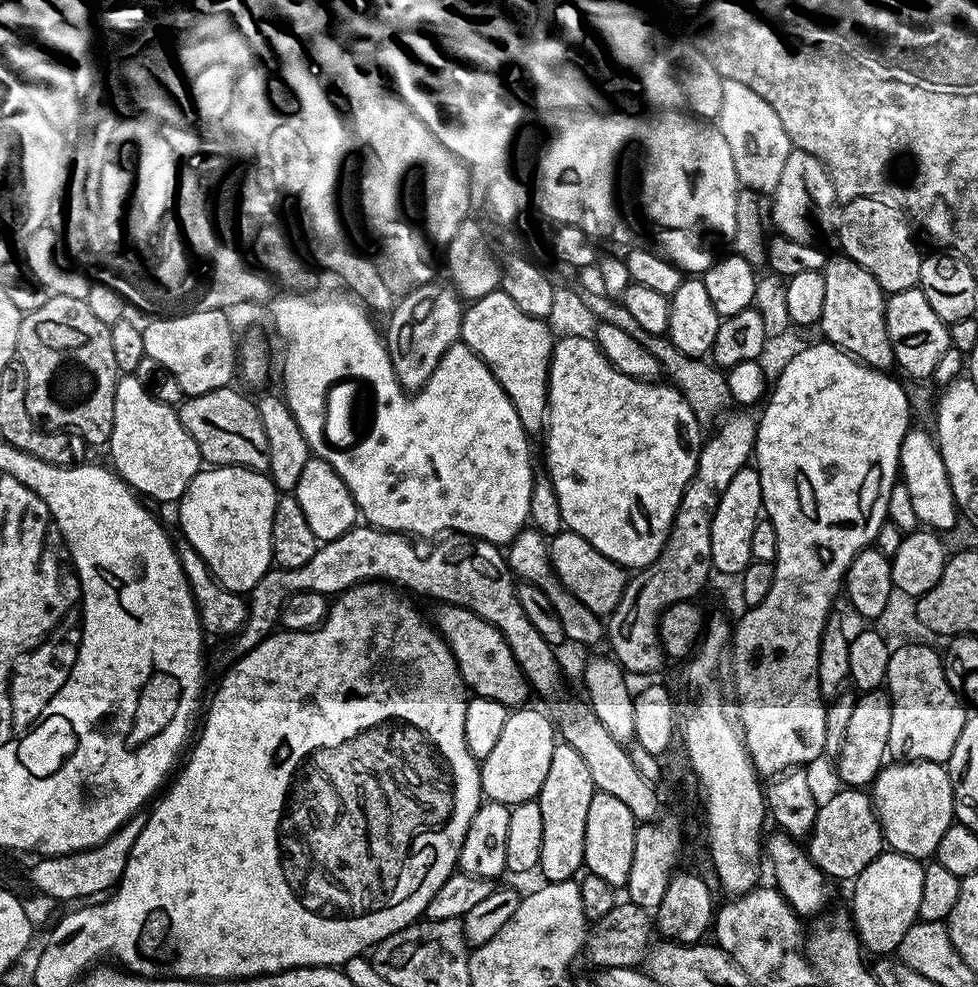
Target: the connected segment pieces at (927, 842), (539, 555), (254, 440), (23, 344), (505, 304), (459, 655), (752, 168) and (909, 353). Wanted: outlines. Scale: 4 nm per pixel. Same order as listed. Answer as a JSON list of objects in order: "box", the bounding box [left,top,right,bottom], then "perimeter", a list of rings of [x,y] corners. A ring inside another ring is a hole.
[{"box":[870,760,954,858],"perimeter":[[[925,760],[889,763],[877,774],[870,795],[880,817],[885,845],[891,851],[917,858],[935,857],[938,841],[954,823],[952,783],[945,765]]]},{"box":[506,526,606,644],"perimeter":[[[525,526],[520,529],[520,533],[512,539],[512,543],[507,545],[506,559],[508,567],[523,583],[538,586],[546,598],[550,598],[550,603],[554,606],[554,611],[558,614],[558,619],[562,622],[565,641],[573,640],[576,644],[596,644],[605,639],[606,628],[601,617],[590,611],[574,594],[570,594],[564,588],[564,584],[556,577],[552,570],[552,562],[548,558],[548,540],[543,532],[537,532],[535,527]]]},{"box":[178,386,270,473],"perimeter":[[[229,386],[189,396],[179,405],[178,411],[182,426],[186,426],[186,434],[194,438],[194,446],[198,446],[201,461],[205,465],[252,468],[255,472],[267,473],[270,449],[255,399],[247,400],[236,386]]]},{"box":[16,294,118,446],"perimeter":[[[52,294],[38,310],[23,313],[16,356],[26,374],[26,410],[38,426],[51,432],[73,432],[89,446],[107,445],[114,430],[114,390],[118,373],[110,342],[110,325],[95,316],[87,300]]]},{"box":[460,290,554,434],"perimeter":[[[499,290],[486,294],[486,298],[471,301],[465,307],[460,323],[460,340],[488,364],[529,434],[539,433],[546,424],[548,366],[552,361],[554,343],[554,335],[548,326],[543,320],[522,314],[522,310],[514,306],[514,301]]]},{"box":[434,606,530,710],"perimeter":[[[444,606],[439,610],[441,612],[437,614],[436,620],[434,619],[434,627],[448,643],[448,649],[456,659],[461,681],[475,695],[485,696],[494,702],[502,702],[510,710],[527,705],[530,685],[504,635],[493,624],[465,608]]]},{"box":[722,83,794,194],"perimeter":[[[737,83],[736,89],[727,93],[722,113],[722,127],[724,137],[732,144],[736,155],[736,169],[740,174],[741,185],[745,189],[753,188],[756,194],[775,193],[782,178],[782,170],[792,157],[794,145],[792,137],[784,129],[782,118],[747,84]],[[724,120],[724,121],[723,121]]]},{"box":[884,286,952,380],"perimeter":[[[917,286],[910,290],[893,292],[884,301],[884,317],[886,318],[886,334],[890,338],[890,346],[894,350],[894,364],[908,376],[916,380],[928,380],[935,367],[942,359],[952,343],[948,333],[949,325],[944,323],[938,314],[926,302],[926,294]]]}]

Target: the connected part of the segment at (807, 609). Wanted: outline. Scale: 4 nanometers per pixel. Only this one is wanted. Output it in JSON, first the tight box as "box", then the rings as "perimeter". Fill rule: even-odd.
{"box":[730,342,910,778],"perimeter":[[[819,342],[796,352],[784,364],[780,377],[774,380],[770,388],[770,395],[763,405],[764,413],[759,413],[756,425],[756,447],[754,449],[754,467],[760,474],[762,482],[763,511],[766,518],[774,526],[774,534],[778,534],[778,554],[774,561],[774,586],[770,586],[770,594],[762,598],[760,604],[751,605],[748,613],[735,625],[730,645],[730,672],[736,679],[736,692],[740,695],[740,716],[738,712],[738,727],[744,737],[744,745],[750,754],[752,764],[757,773],[764,778],[775,778],[782,772],[787,772],[801,766],[808,766],[811,760],[825,755],[826,718],[825,701],[820,695],[818,686],[818,646],[822,642],[822,630],[826,626],[829,616],[833,615],[832,603],[836,600],[836,592],[841,591],[844,576],[848,573],[850,562],[863,548],[869,547],[875,541],[879,528],[888,519],[888,503],[890,490],[898,483],[898,469],[900,467],[900,443],[910,430],[908,424],[908,396],[904,388],[896,380],[888,377],[889,373],[877,370],[860,363],[854,356],[835,348],[833,344]]]}

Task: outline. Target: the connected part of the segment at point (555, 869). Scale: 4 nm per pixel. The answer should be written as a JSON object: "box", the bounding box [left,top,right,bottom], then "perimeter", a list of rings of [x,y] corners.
{"box":[538,742,596,881],"perimeter":[[[563,742],[557,743],[554,758],[550,758],[550,771],[538,797],[542,810],[542,854],[538,872],[544,875],[545,881],[571,880],[584,868],[586,814],[590,810],[590,798],[596,792],[590,769],[582,762],[578,750]]]}

